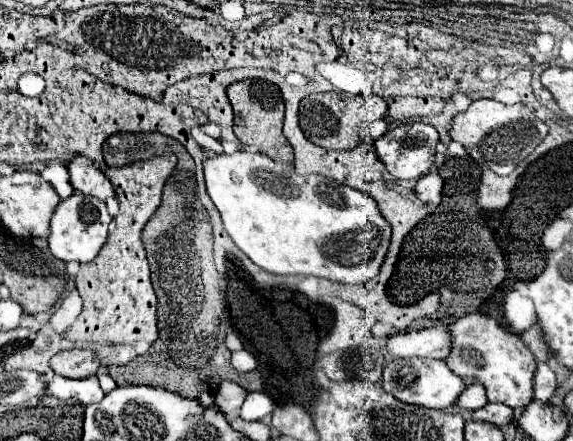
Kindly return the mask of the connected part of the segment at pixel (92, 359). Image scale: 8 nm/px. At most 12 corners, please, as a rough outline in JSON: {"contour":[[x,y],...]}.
{"contour":[[71,349],[51,359],[57,375],[85,379],[97,373],[99,357],[89,349]]}

